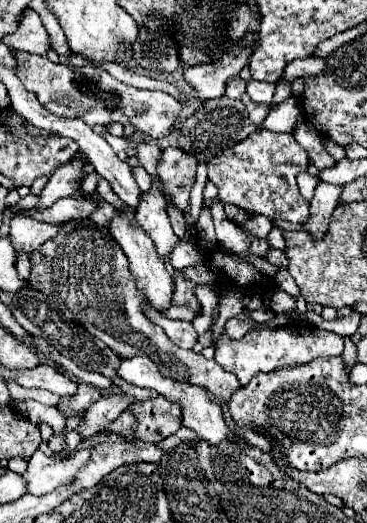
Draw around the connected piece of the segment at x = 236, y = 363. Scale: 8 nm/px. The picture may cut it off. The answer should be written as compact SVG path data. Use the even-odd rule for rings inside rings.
M289 322L279 328L261 328L247 332L243 338L233 340L225 334L219 336L217 340L217 364L223 366L227 372L233 372L239 380L241 386L247 386L251 378L259 372L275 372L281 368L293 368L299 364L313 362L315 358L333 358L341 356L343 352L343 338L339 334L315 328L311 324L301 324L301 322Z

